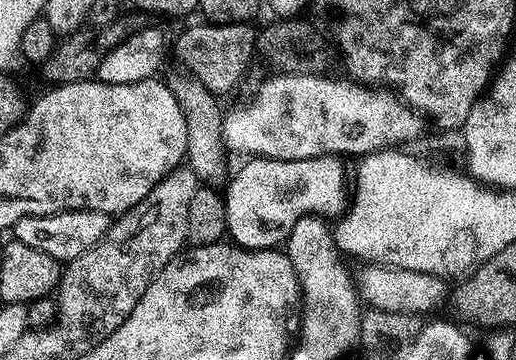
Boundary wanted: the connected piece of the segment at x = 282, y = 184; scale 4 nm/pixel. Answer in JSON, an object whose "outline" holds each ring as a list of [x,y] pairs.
{"outline":[[[322,155],[301,161],[284,159],[261,159],[251,157],[235,176],[230,176],[231,184],[225,190],[227,204],[226,234],[236,247],[245,247],[248,251],[275,249],[286,240],[302,215],[320,217],[338,217],[343,214],[349,203],[349,171],[343,168],[344,160],[338,155]]]}

